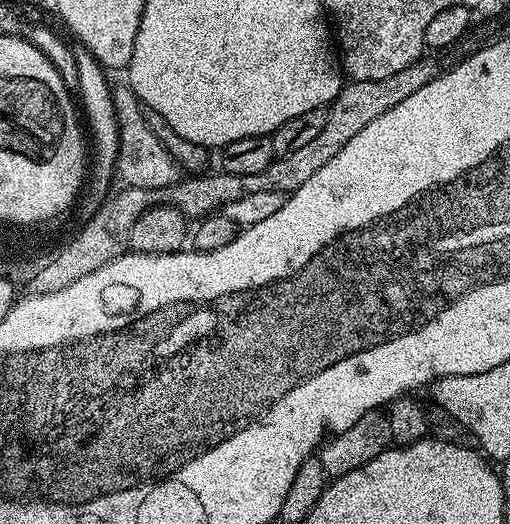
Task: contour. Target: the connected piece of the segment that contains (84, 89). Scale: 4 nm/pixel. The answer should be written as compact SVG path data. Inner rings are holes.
M77 39L71 40L68 46L72 59L75 60L76 71L78 72L76 93L80 98L80 109L84 114L85 124L88 126L89 140L90 137L94 140L94 143L92 142L94 156L98 159L97 173L93 179L93 188L87 192L84 198L84 204L90 208L90 211L94 211L106 200L108 194L111 192L110 180L113 182L116 177L116 166L118 163L118 124L116 123L116 111L114 110L114 94L112 92L111 82L106 82L106 76L108 76L107 70L94 58L92 51L88 51L88 47L84 47L84 43Z

